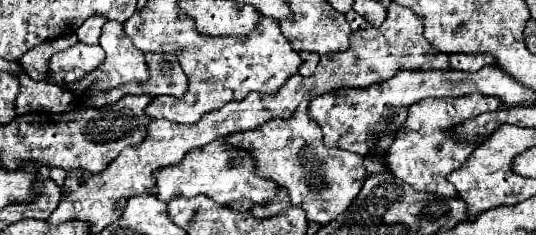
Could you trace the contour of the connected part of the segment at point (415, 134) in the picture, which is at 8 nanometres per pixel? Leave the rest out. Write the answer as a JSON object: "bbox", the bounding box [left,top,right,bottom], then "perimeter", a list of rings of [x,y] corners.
{"bbox":[386,93,500,197],"perimeter":[[[472,93],[460,97],[432,98],[428,97],[418,102],[418,105],[412,105],[408,111],[408,119],[404,127],[398,131],[396,141],[386,153],[386,165],[388,169],[402,179],[404,183],[412,185],[418,191],[428,191],[436,195],[446,195],[454,197],[456,189],[446,181],[446,175],[454,169],[458,169],[468,155],[472,153],[472,145],[468,143],[456,143],[450,137],[450,129],[456,127],[458,123],[486,113],[486,111],[496,111],[500,107],[500,99]]]}

